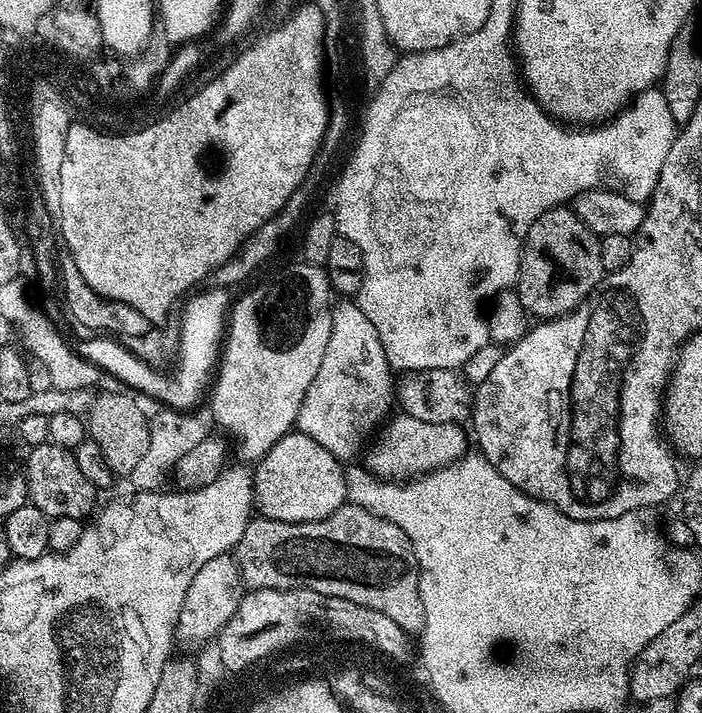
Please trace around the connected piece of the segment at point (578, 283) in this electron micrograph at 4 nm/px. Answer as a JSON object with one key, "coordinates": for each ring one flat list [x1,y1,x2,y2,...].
{"coordinates":[[554,206,543,212,523,237,516,291,533,319,569,315,599,287,604,275,599,237,585,226,571,207]]}

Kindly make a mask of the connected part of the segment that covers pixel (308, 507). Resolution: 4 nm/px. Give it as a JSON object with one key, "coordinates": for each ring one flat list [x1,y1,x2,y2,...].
{"coordinates":[[293,430,279,440,255,465,255,507,258,509,259,515,267,516,270,520,281,520,291,524,326,518,346,503,348,491,346,481,344,481,345,471,345,465,336,460,334,454,330,454,330,450,326,450,326,446,314,442,314,438,310,438,306,434]]}

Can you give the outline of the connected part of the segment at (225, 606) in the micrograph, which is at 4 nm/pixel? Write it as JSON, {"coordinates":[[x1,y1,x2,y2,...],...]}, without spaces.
{"coordinates":[[224,553,212,558,202,566,190,584,187,596,183,600,182,610,179,612,179,626,177,637,182,641,206,642,212,641,224,631,226,622,236,613,242,595,243,580,239,564,231,553]]}

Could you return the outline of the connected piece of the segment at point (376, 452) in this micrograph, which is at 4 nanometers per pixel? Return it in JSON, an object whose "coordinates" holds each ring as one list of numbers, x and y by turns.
{"coordinates":[[403,414,394,416,379,429,378,435,367,449,369,452,366,467,373,476,381,480,407,482,425,472,437,472,439,468,451,468,461,456,469,451,469,433,467,431,464,433,465,429,459,424,422,422,422,418]]}

